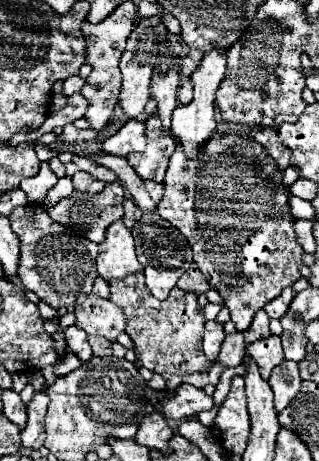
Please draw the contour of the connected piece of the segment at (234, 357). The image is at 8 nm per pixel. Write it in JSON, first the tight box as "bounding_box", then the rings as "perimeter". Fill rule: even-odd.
{"bounding_box":[209,334,245,386],"perimeter":[[[233,334],[227,336],[221,344],[221,352],[217,356],[217,360],[211,364],[209,370],[209,382],[215,386],[219,382],[219,376],[225,368],[229,366],[239,366],[243,360],[243,352],[245,352],[245,342],[243,342],[243,334]]]}

